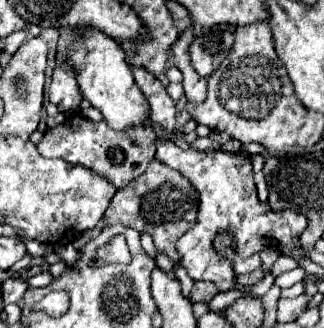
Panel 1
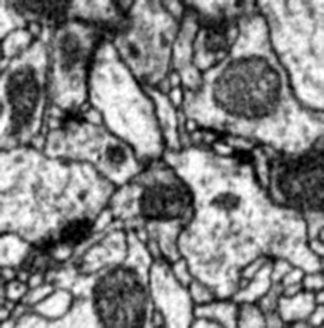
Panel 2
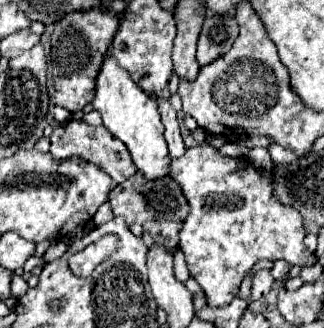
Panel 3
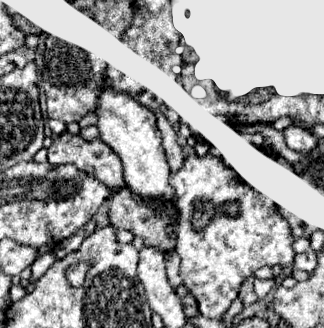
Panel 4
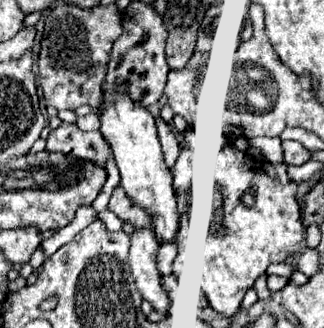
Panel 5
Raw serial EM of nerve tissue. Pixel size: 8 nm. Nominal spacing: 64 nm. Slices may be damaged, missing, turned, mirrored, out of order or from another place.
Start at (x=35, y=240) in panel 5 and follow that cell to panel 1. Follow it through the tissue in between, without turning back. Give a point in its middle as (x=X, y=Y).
(x=4, y=252)

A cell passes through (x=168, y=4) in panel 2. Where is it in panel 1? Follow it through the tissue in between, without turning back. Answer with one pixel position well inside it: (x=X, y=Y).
(x=181, y=16)

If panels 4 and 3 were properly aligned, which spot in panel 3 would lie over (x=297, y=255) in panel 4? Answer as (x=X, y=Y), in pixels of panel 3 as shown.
(x=301, y=248)

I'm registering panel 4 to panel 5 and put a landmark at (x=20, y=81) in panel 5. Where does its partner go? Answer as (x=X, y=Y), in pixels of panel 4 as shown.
(x=24, y=97)

